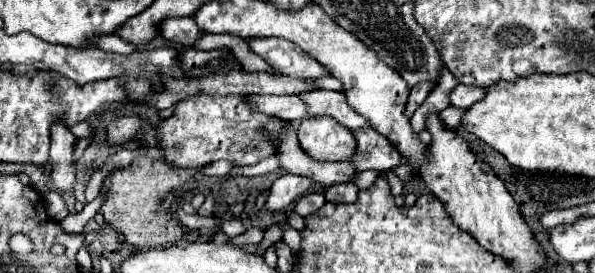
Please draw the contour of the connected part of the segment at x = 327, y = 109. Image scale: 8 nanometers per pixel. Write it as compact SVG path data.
M314 90L314 92L302 94L300 98L310 106L312 116L330 116L330 118L338 120L342 126L346 126L348 130L370 126L370 124L366 124L364 116L358 116L358 112L354 112L348 106L344 92Z

